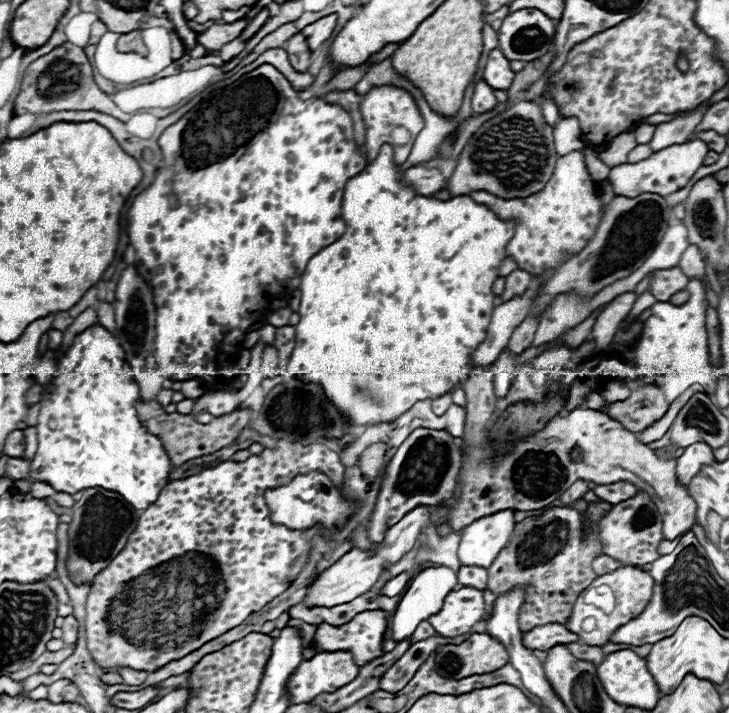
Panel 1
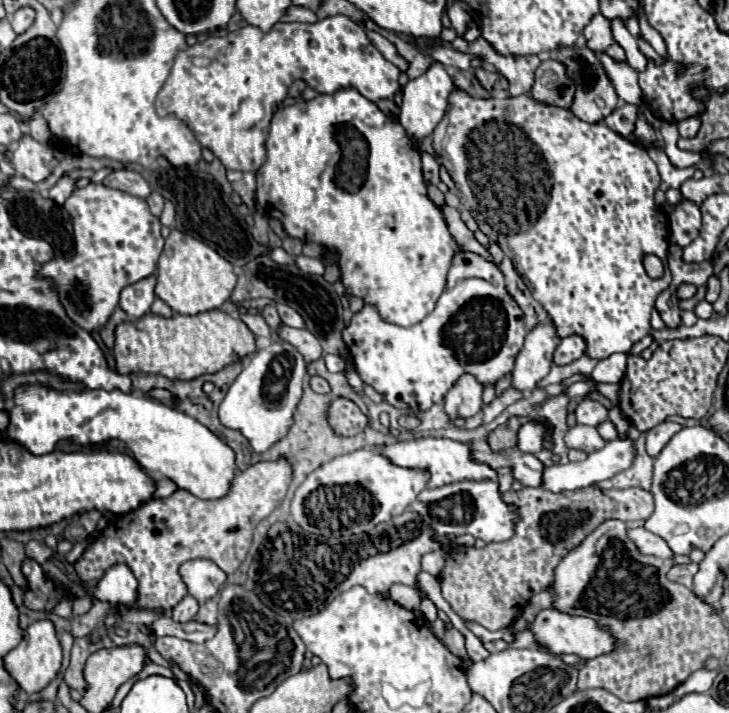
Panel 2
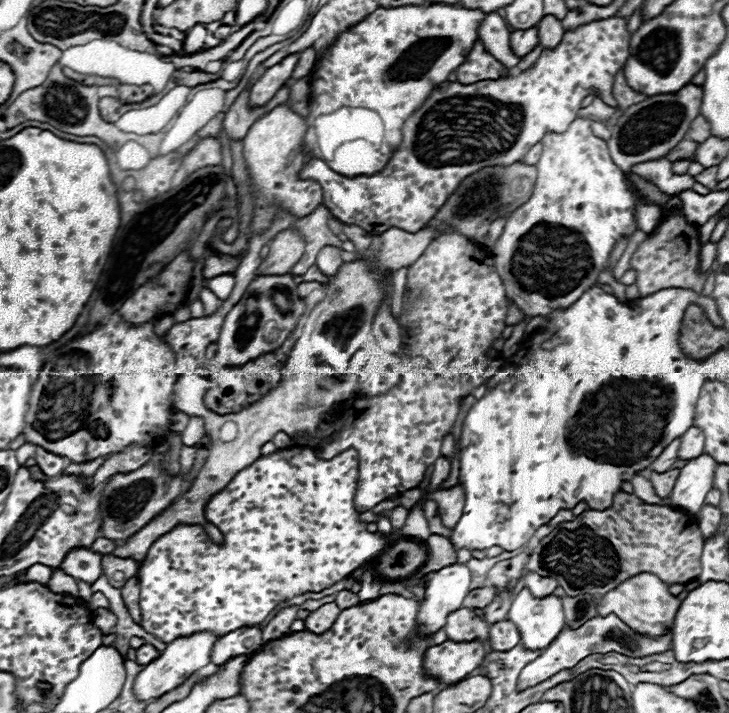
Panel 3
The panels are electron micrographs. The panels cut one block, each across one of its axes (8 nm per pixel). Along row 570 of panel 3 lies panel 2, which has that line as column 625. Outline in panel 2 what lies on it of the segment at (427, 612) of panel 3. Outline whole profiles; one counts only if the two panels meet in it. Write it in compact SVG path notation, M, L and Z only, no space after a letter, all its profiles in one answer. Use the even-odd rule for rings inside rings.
M630 438L610 440L610 442L606 442L606 446L604 446L602 450L590 452L584 462L568 462L568 464L564 464L564 466L556 464L556 466L544 468L544 476L542 476L544 486L542 486L542 488L552 490L552 492L564 492L564 490L578 490L578 488L594 486L594 484L598 484L600 480L608 480L608 478L616 476L618 472L630 468L634 456L636 456L636 448L634 448L634 442L632 442Z

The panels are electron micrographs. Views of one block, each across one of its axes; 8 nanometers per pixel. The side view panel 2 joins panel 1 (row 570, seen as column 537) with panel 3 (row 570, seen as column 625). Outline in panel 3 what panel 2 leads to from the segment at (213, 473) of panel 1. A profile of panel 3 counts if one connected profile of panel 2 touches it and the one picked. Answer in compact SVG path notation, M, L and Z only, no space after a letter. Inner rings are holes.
M282 448L270 456L262 456L258 458L256 462L252 462L250 466L246 466L244 470L240 470L226 488L222 488L218 494L214 494L208 504L204 506L204 518L208 524L214 524L222 536L224 536L224 542L222 544L216 544L208 532L204 530L202 524L178 524L174 526L170 532L166 532L164 536L160 536L158 540L152 542L146 558L142 560L140 568L138 568L138 584L140 584L140 610L142 610L142 622L140 626L154 634L158 640L162 642L172 642L174 638L178 636L190 636L192 632L198 632L198 630L210 630L218 636L224 636L236 628L242 628L242 626L254 626L254 624L260 624L280 602L286 602L294 596L300 596L300 594L306 594L306 592L320 592L320 590L326 590L330 588L332 584L344 580L346 576L350 576L358 566L370 562L372 558L380 556L384 552L384 548L388 546L388 540L378 536L378 534L372 534L366 530L366 522L360 522L358 520L358 510L354 506L354 494L356 494L356 486L358 486L358 452L354 448L350 450L344 450L340 452L338 456L334 456L332 460L322 460L316 456L316 452L312 448Z

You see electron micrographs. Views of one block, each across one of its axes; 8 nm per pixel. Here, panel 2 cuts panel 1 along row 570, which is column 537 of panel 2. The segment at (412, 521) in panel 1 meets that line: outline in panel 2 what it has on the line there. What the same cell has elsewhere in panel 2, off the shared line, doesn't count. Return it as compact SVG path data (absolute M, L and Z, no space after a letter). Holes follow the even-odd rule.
M552 320L534 326L526 334L524 348L516 356L516 366L512 370L512 384L518 390L534 390L538 380L542 380L552 368L552 356L560 344Z

